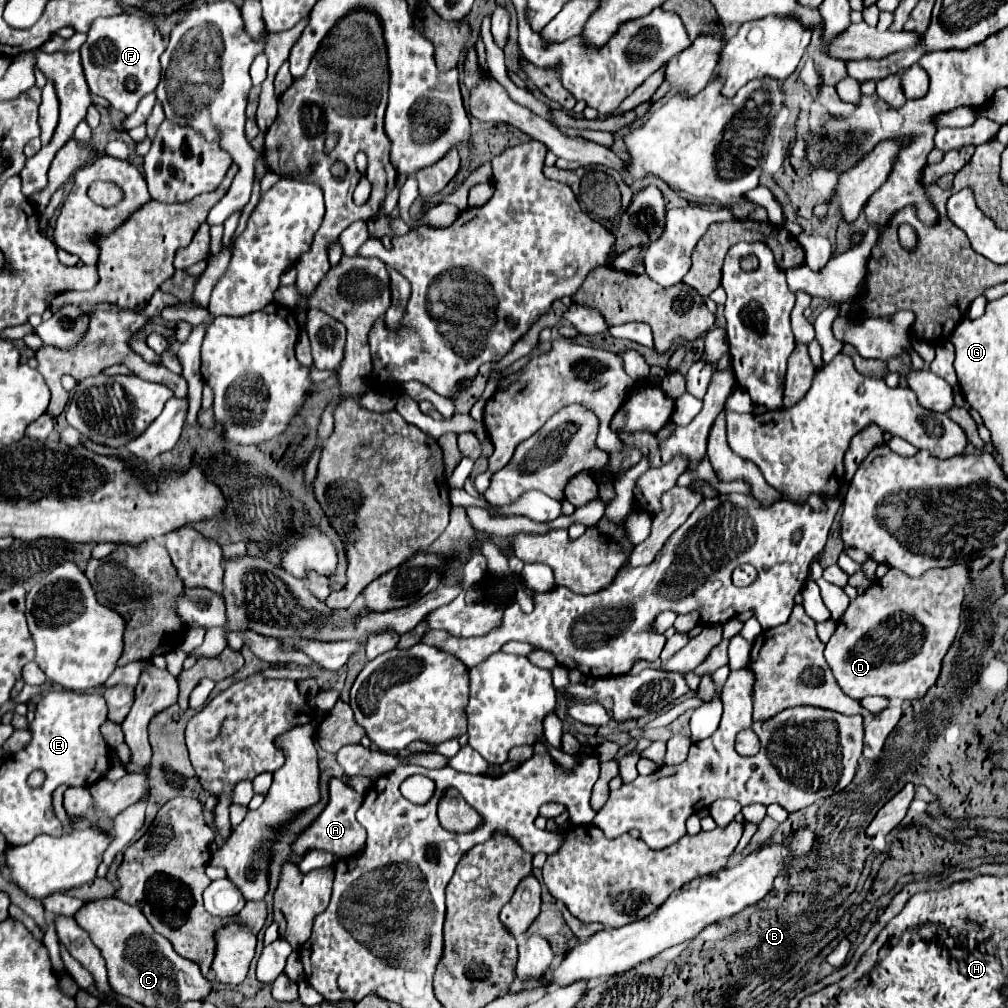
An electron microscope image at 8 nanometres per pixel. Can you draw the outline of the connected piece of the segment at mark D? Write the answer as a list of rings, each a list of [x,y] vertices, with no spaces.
[[[968,565],[932,569],[918,579],[900,569],[890,569],[870,591],[850,601],[824,651],[842,691],[856,699],[866,695],[924,697],[938,681],[942,659],[960,629],[966,591],[972,591]]]

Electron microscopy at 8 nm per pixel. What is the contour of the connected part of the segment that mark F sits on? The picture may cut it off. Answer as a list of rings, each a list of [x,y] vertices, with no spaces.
[[[122,13],[114,17],[96,19],[88,31],[86,43],[80,47],[82,67],[88,81],[88,87],[94,95],[102,95],[110,105],[126,115],[136,111],[138,101],[154,93],[160,81],[160,55],[166,45],[158,27],[150,21],[144,21],[138,15]]]

